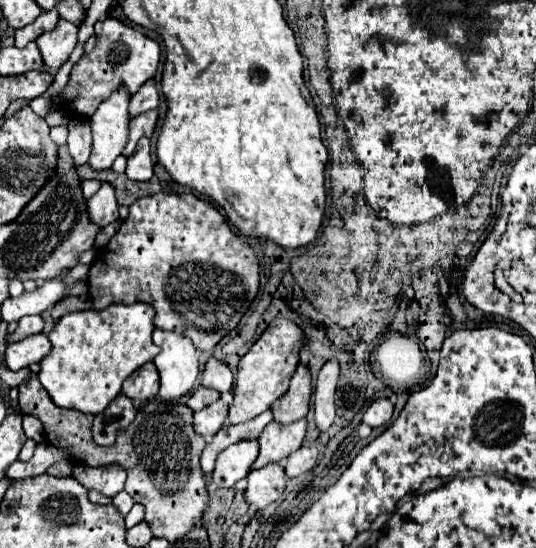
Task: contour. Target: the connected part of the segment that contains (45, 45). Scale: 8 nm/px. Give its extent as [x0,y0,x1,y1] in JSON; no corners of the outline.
[36,19,78,71]

